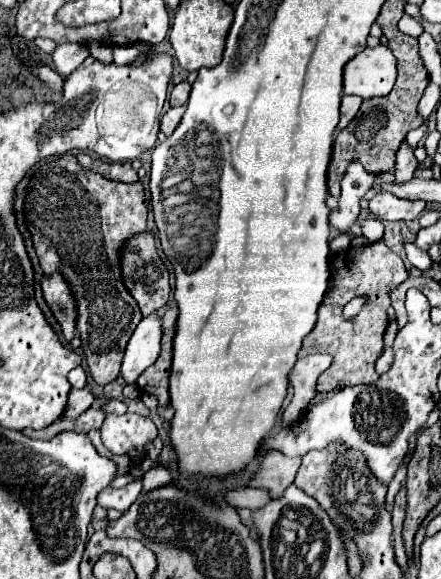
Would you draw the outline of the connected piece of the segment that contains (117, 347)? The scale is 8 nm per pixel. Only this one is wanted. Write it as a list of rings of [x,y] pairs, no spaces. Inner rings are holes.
[[[65,153],[33,169],[33,175],[27,185],[23,211],[43,273],[51,275],[55,271],[61,271],[67,283],[71,283],[71,289],[77,299],[77,311],[79,311],[77,331],[83,341],[87,369],[93,381],[105,387],[107,383],[119,377],[125,345],[133,335],[137,323],[141,321],[141,309],[137,301],[129,295],[121,279],[119,253],[125,239],[129,239],[135,233],[147,231],[147,205],[145,205],[143,185],[139,181],[133,185],[125,185],[105,179],[93,171],[83,169],[73,153]]]

